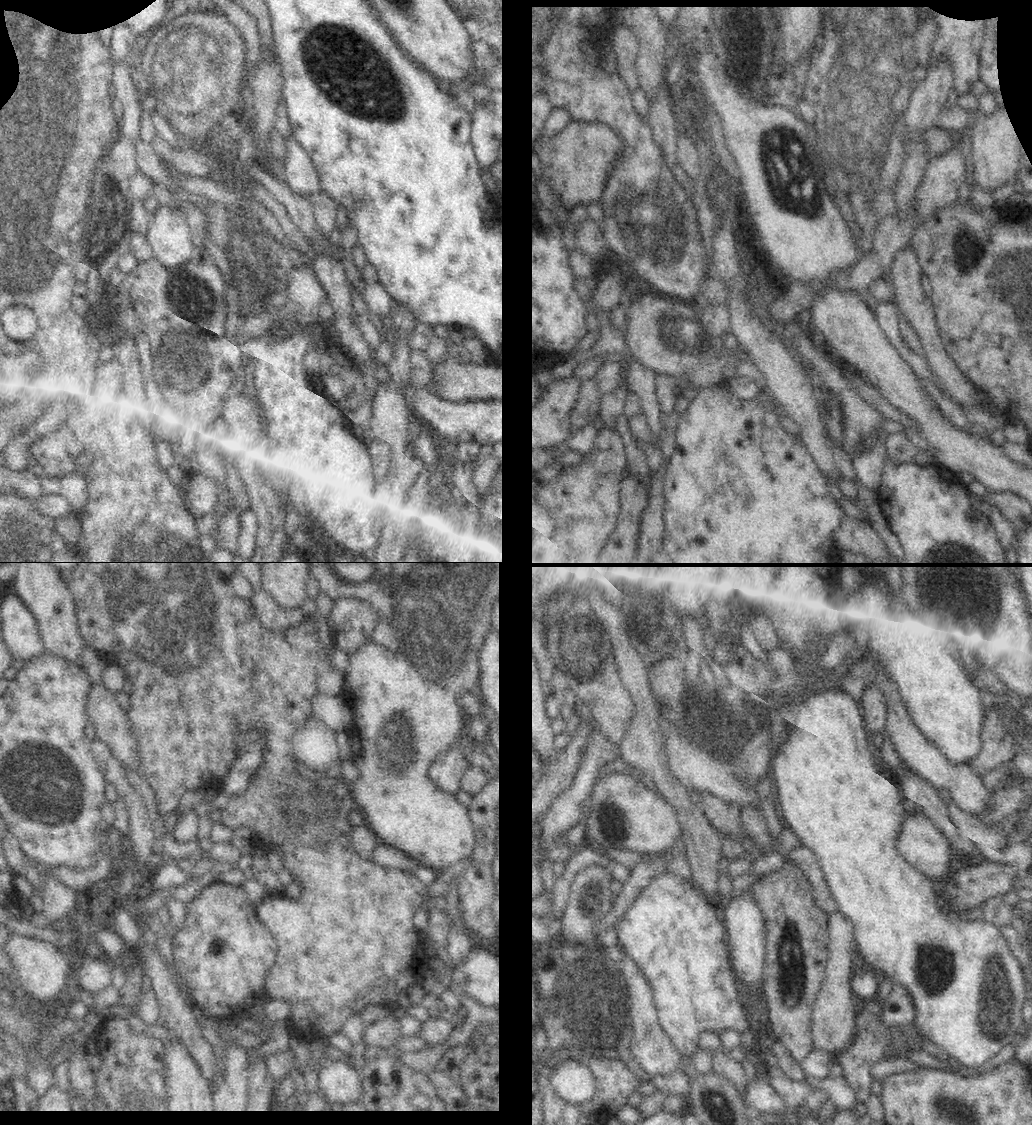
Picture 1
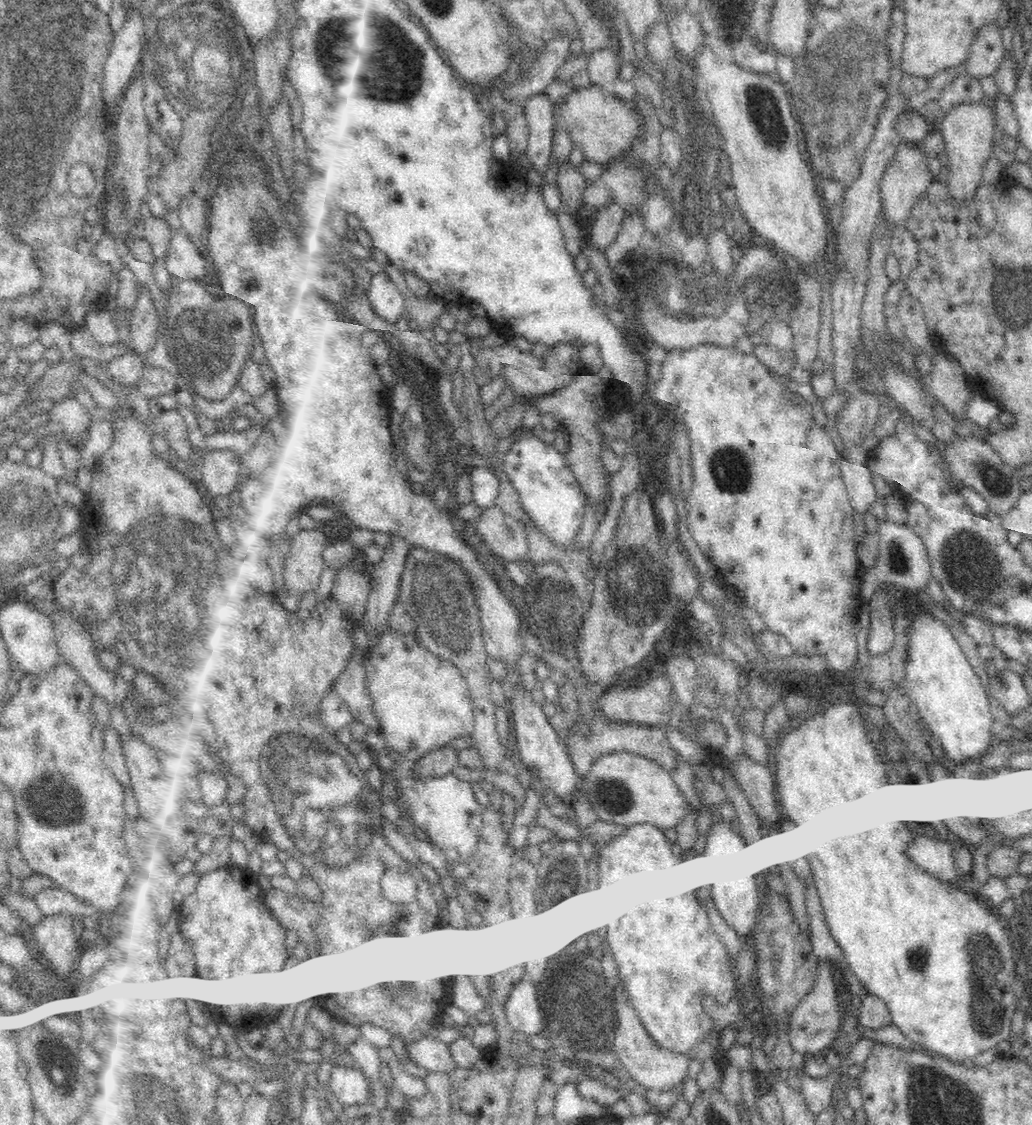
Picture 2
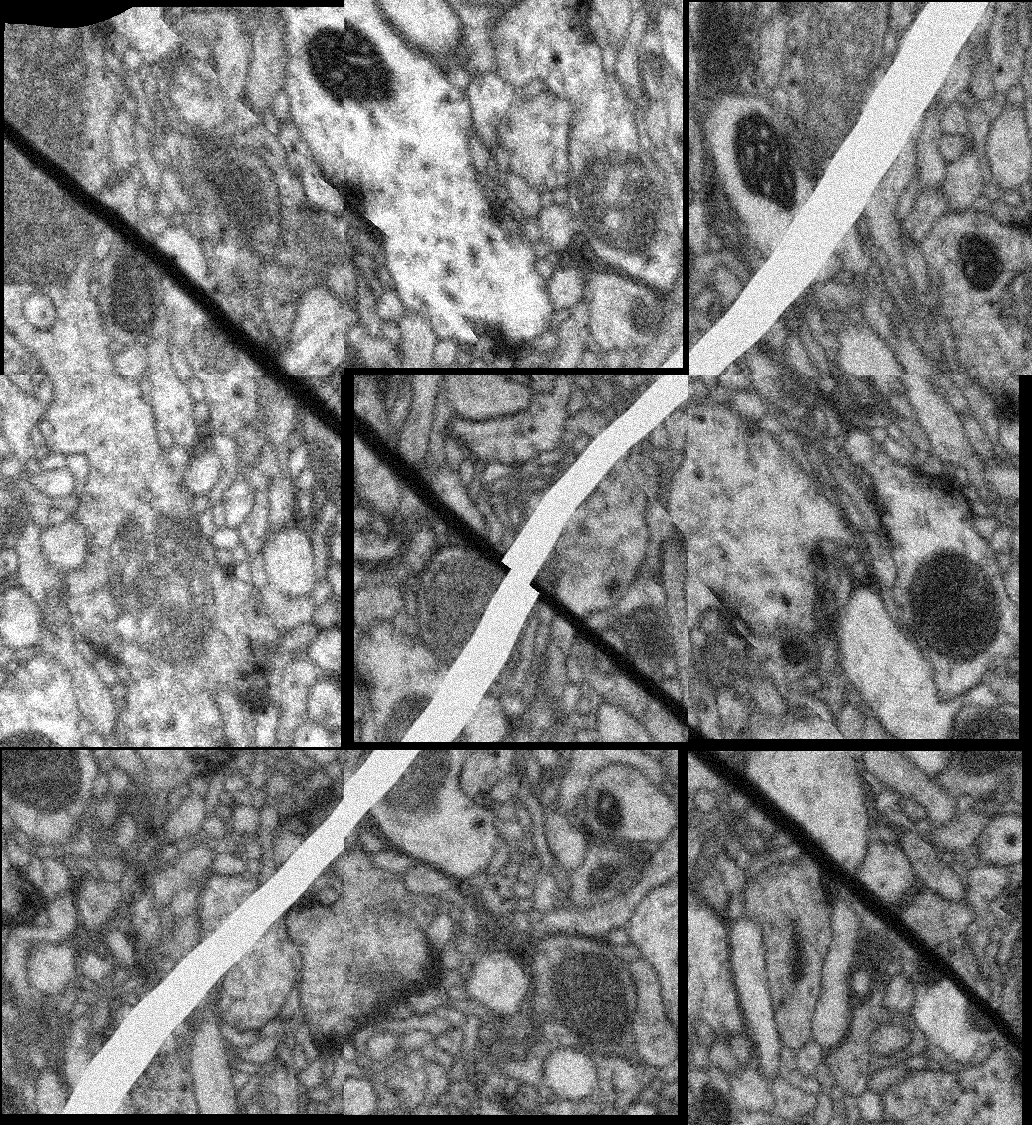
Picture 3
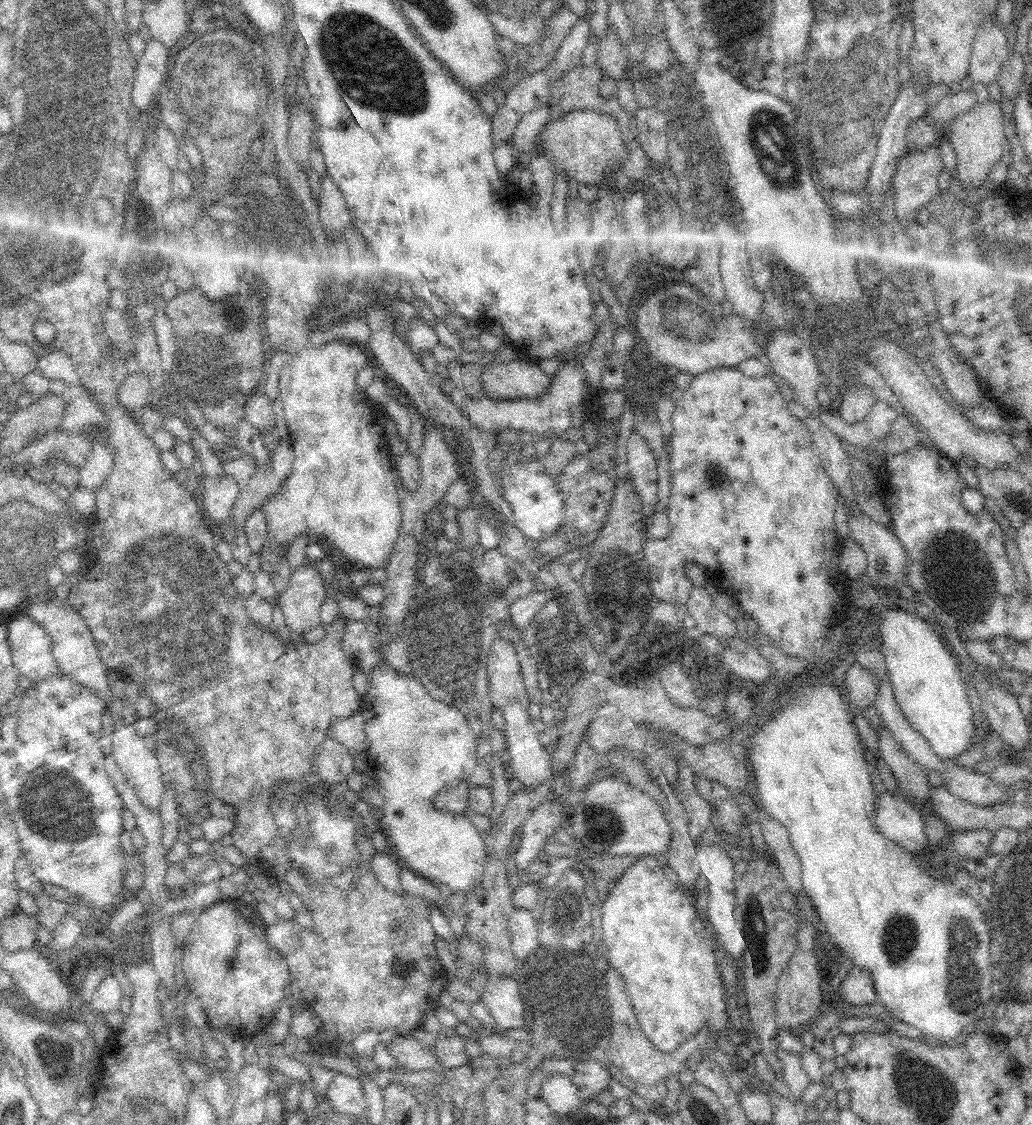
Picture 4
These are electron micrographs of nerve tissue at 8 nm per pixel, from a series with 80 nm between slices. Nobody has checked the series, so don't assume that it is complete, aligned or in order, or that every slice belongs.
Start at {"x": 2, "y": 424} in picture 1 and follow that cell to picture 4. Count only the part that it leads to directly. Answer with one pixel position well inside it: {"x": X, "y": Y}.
{"x": 25, "y": 427}

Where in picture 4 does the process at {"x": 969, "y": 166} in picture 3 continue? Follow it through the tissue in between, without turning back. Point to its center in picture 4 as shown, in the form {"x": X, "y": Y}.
{"x": 916, "y": 181}

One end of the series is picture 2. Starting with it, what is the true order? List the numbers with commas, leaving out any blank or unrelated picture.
2, 4, 1, 3

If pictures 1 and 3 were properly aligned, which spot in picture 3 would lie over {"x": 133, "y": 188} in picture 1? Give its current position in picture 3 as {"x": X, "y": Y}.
{"x": 141, "y": 214}

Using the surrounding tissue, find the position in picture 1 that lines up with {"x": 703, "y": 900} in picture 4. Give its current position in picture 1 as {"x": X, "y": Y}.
{"x": 721, "y": 896}

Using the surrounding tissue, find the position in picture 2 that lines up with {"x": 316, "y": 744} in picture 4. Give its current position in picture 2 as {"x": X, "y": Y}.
{"x": 315, "y": 703}

